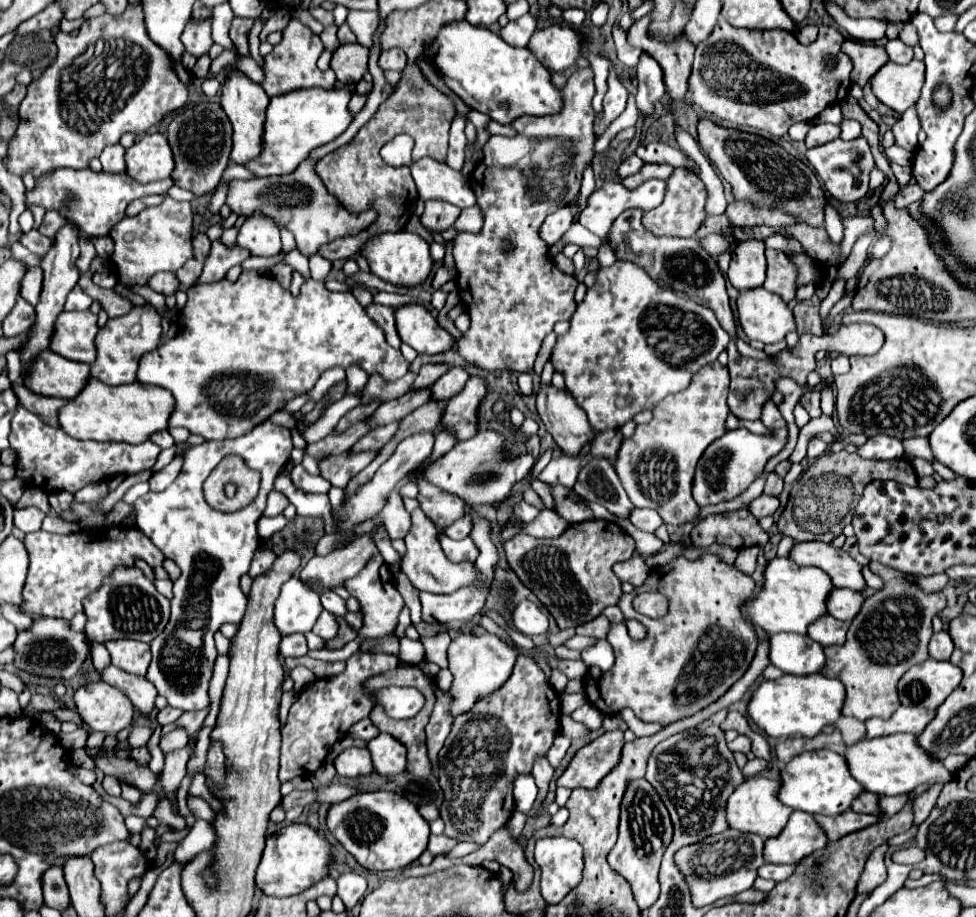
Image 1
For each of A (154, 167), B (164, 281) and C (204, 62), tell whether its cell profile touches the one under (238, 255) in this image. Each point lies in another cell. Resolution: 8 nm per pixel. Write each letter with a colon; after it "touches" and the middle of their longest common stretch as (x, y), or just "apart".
A: apart
B: apart
C: apart

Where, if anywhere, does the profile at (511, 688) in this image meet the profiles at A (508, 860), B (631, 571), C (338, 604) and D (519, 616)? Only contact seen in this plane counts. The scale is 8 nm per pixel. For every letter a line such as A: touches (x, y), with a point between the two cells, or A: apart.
A: touches (493, 832)
B: apart
C: apart
D: apart

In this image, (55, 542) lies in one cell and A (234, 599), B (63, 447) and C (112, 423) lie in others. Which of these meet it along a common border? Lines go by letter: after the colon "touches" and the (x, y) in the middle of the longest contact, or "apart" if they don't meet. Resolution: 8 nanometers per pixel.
A: touches (150, 539)
B: apart
C: apart

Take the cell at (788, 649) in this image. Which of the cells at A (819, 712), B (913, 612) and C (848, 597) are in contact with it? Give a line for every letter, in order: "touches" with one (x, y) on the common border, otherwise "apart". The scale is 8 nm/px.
A: touches (801, 675)
B: touches (826, 660)
C: apart

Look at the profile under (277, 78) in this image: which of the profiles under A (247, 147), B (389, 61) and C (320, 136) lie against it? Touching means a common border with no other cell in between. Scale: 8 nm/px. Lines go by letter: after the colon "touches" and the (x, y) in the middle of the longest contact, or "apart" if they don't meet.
A: touches (264, 91)
B: apart
C: touches (303, 88)

